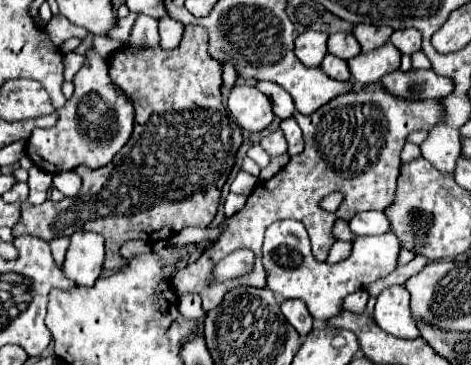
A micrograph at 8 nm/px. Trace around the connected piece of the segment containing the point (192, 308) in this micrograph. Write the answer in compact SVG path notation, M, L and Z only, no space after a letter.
M183 295L183 297L179 297L179 313L185 319L203 319L205 317L205 311L203 311L197 295Z

